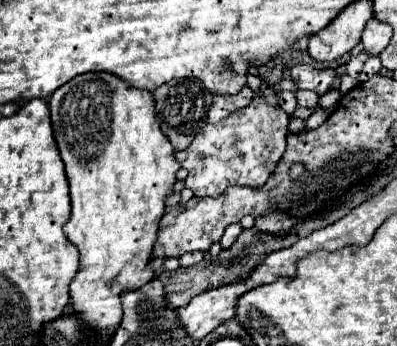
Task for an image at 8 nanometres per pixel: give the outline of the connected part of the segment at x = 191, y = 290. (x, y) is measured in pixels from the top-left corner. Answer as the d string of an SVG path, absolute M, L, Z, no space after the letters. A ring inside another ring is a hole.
M244 229L242 235L238 237L238 243L232 249L222 251L214 261L200 261L194 267L178 267L176 271L164 271L162 275L158 275L158 279L164 283L166 289L166 299L170 307L184 307L188 305L188 301L208 289L216 289L220 285L226 283L236 283L242 281L244 277L252 275L252 269L256 269L256 265L260 265L260 259L264 259L268 255L268 243L270 241L280 241L280 239L272 239L270 235L258 233L256 229Z

